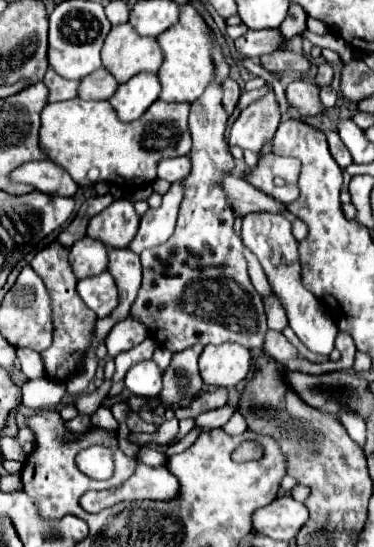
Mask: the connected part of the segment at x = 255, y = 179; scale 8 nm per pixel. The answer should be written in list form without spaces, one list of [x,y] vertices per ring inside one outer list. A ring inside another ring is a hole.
[[[267,154],[267,158],[259,156],[255,168],[245,174],[245,180],[257,190],[263,190],[263,194],[275,198],[277,202],[291,204],[299,196],[299,170],[301,162],[297,158]]]

